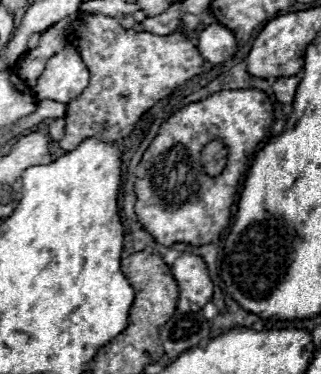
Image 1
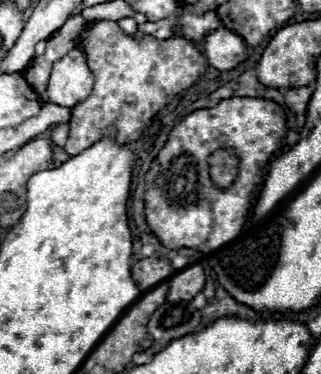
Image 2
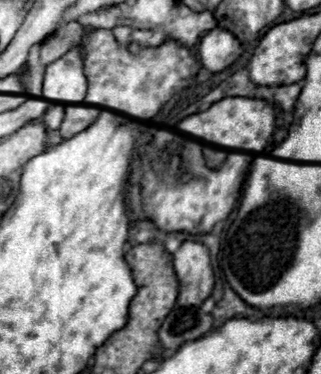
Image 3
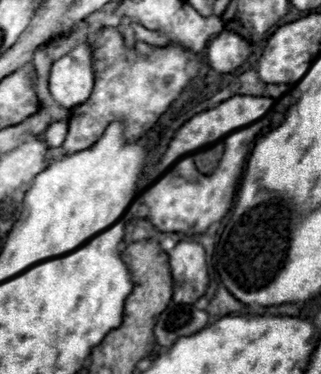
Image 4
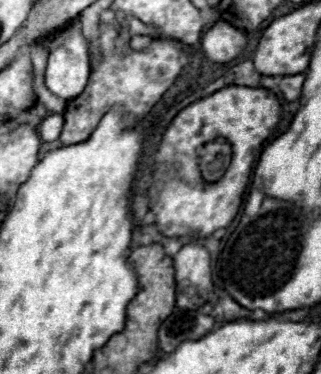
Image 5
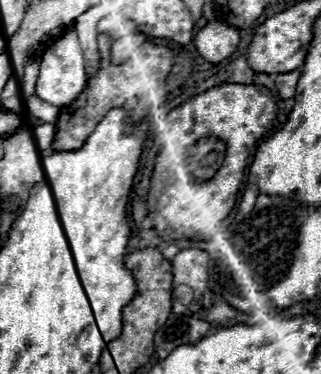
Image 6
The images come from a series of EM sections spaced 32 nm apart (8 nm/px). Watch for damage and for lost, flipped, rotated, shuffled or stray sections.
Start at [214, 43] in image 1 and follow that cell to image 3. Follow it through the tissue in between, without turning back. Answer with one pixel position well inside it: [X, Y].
[219, 50]

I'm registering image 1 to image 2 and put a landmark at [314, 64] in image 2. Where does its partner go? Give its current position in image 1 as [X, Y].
[303, 53]

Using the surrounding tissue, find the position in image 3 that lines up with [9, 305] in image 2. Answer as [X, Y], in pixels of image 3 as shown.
[4, 293]

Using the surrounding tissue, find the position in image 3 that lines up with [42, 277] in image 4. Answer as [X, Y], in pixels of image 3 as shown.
[49, 279]

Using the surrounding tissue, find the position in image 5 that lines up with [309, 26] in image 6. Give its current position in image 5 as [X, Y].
[316, 28]

